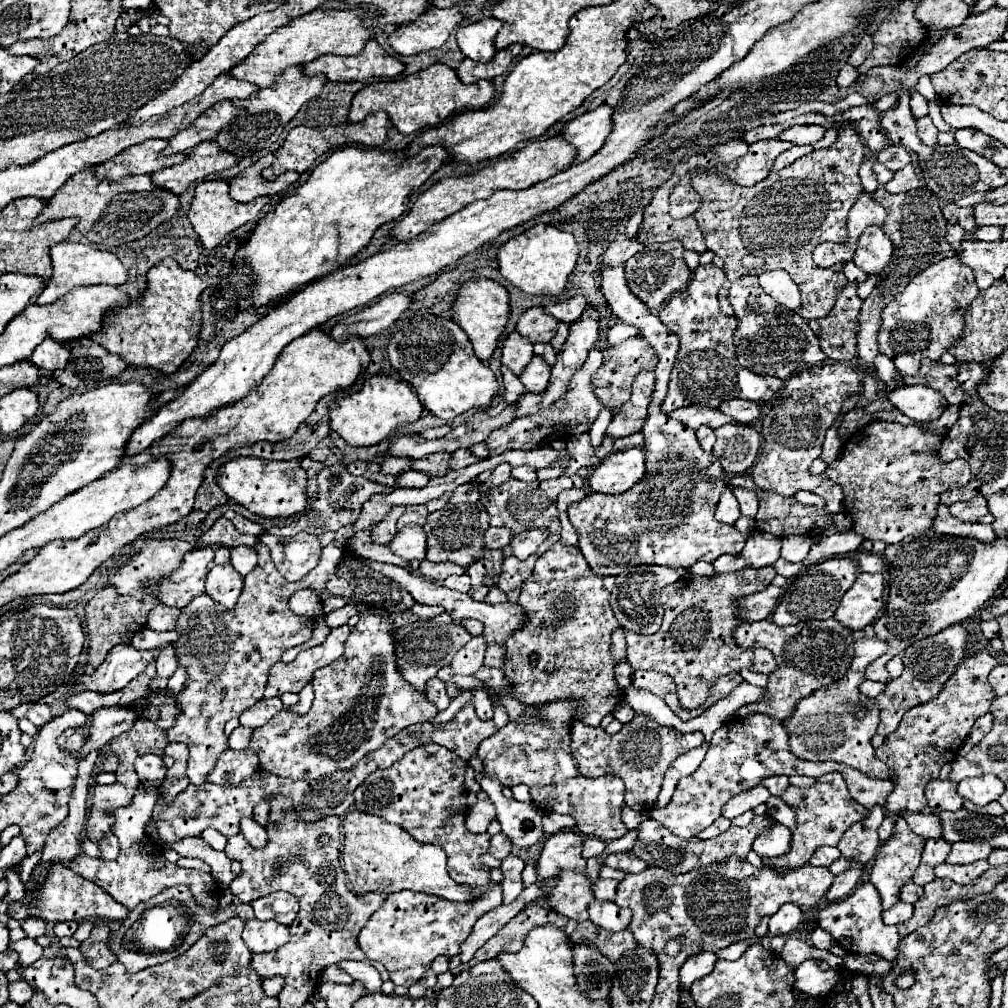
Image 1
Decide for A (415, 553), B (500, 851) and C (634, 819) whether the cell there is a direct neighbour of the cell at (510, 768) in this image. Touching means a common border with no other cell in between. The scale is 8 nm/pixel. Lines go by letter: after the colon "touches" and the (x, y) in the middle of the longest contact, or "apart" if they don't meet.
A: apart
B: apart
C: touches (623, 820)

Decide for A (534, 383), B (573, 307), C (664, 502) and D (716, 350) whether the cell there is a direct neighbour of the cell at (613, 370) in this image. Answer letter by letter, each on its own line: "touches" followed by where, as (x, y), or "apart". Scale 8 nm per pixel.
A: apart
B: apart
C: touches (650, 348)
D: apart

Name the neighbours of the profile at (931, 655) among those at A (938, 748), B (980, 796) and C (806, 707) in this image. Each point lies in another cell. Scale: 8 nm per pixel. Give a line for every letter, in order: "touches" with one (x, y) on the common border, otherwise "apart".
A: touches (927, 700)
B: apart
C: touches (879, 714)

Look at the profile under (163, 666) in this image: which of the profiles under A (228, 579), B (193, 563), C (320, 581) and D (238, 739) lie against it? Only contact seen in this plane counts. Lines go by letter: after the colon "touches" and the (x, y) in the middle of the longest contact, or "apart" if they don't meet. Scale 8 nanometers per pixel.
A: apart
B: apart
C: touches (176, 654)
D: apart

